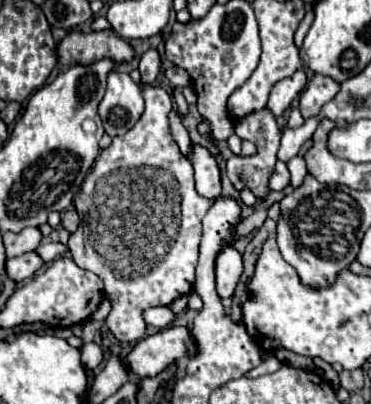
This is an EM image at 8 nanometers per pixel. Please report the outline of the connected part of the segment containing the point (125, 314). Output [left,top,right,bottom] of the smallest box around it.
[68,85,212,343]

